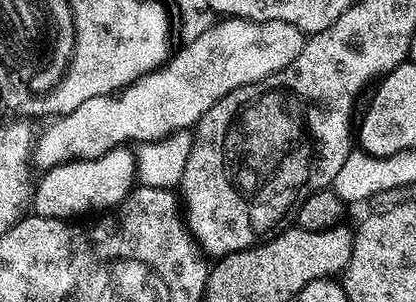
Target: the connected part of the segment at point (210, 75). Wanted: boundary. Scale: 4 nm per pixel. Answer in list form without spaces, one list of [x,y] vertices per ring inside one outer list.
[[[228,16],[213,21],[189,41],[189,46],[177,54],[175,51],[159,70],[144,74],[117,94],[94,96],[74,112],[49,121],[52,123],[44,135],[35,139],[31,161],[37,171],[43,172],[78,158],[97,158],[123,147],[131,138],[138,144],[156,142],[176,130],[195,127],[200,117],[234,88],[266,80],[266,76],[284,70],[302,52],[305,41],[303,30],[282,20],[251,22]]]

